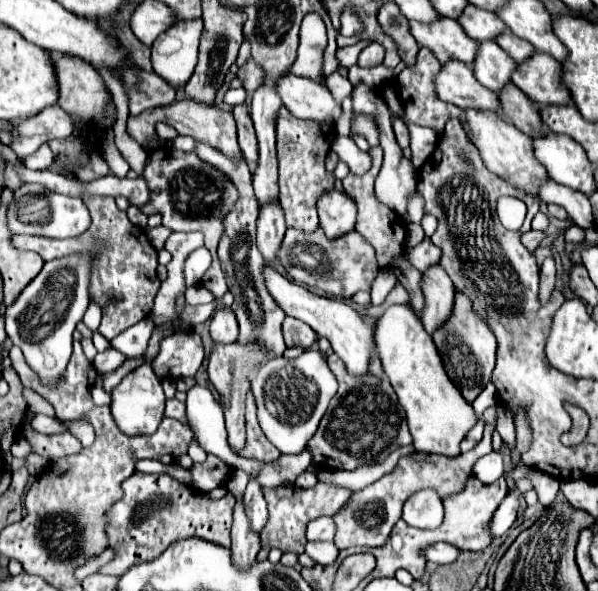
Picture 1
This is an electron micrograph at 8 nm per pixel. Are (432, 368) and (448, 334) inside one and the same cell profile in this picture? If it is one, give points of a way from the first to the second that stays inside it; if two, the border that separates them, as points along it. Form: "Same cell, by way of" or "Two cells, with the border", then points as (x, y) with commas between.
Two cells, with the border (432, 334), (433, 341), (437, 346), (449, 379), (459, 389), (464, 400), (472, 404)

